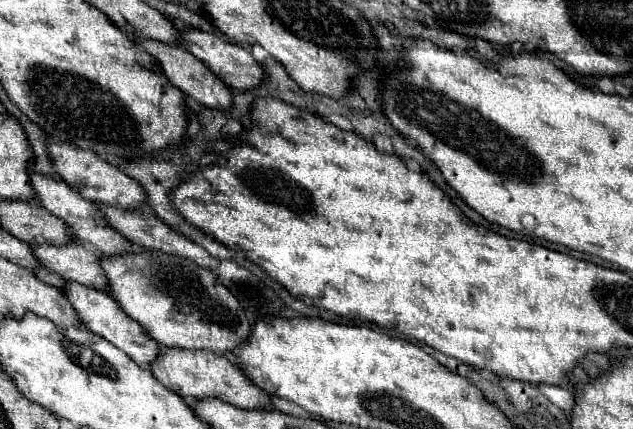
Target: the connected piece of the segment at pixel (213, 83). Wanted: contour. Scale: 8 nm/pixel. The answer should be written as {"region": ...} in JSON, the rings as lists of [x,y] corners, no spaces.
{"region":[[[132,39],[132,41],[134,41],[134,45],[144,49],[146,53],[150,53],[158,61],[158,65],[162,67],[162,71],[168,77],[168,81],[176,89],[180,89],[186,97],[196,99],[198,103],[202,103],[206,107],[212,107],[212,109],[226,109],[226,107],[230,107],[232,91],[226,85],[222,85],[222,81],[214,73],[210,73],[210,69],[206,69],[206,65],[202,61],[198,61],[194,55],[186,53],[178,45],[170,45],[168,47],[166,43],[160,43],[160,41],[154,41],[154,39]]]}

